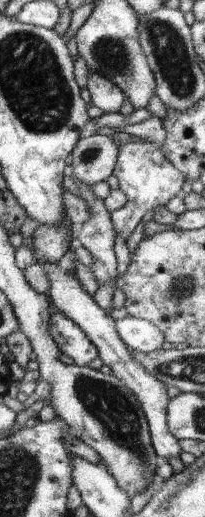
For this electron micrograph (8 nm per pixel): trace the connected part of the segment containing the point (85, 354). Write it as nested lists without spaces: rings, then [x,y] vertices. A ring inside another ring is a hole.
[[[52,312],[49,335],[62,354],[72,357],[74,365],[88,366],[88,363],[98,357],[96,346],[90,342],[84,331],[63,313]]]

